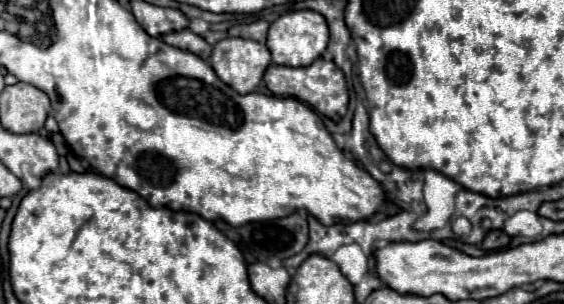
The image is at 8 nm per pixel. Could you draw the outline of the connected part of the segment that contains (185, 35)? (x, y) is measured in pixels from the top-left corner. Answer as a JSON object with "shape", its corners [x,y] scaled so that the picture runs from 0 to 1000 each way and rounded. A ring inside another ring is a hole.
{"shape":[[[321,99],[321,105],[293,112],[285,132],[296,138],[296,145],[303,145],[303,151],[310,151],[310,158],[321,158],[321,164],[342,171],[342,178],[349,178],[349,184],[360,191],[360,197],[371,197],[374,164],[378,164],[378,158],[374,158],[356,118],[342,112],[339,99]]]}

